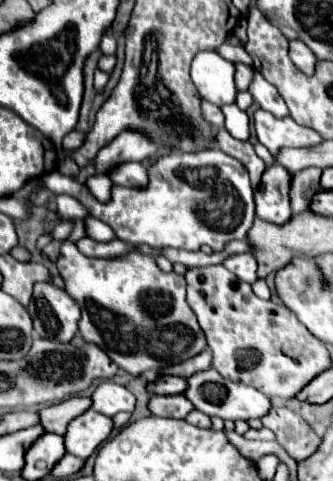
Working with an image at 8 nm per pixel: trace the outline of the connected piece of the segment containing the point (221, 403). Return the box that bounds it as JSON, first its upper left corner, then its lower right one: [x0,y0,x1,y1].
[184,368,272,420]

